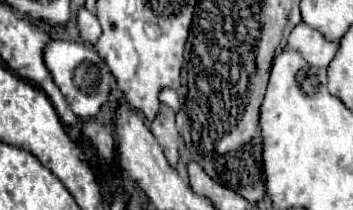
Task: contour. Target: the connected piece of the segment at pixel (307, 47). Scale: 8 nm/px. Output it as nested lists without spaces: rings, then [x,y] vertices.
[[[299,23],[287,41],[287,49],[291,51],[299,51],[301,57],[315,65],[315,67],[327,67],[331,63],[331,59],[335,57],[337,51],[337,43],[327,41],[319,31],[315,31],[313,27]]]

